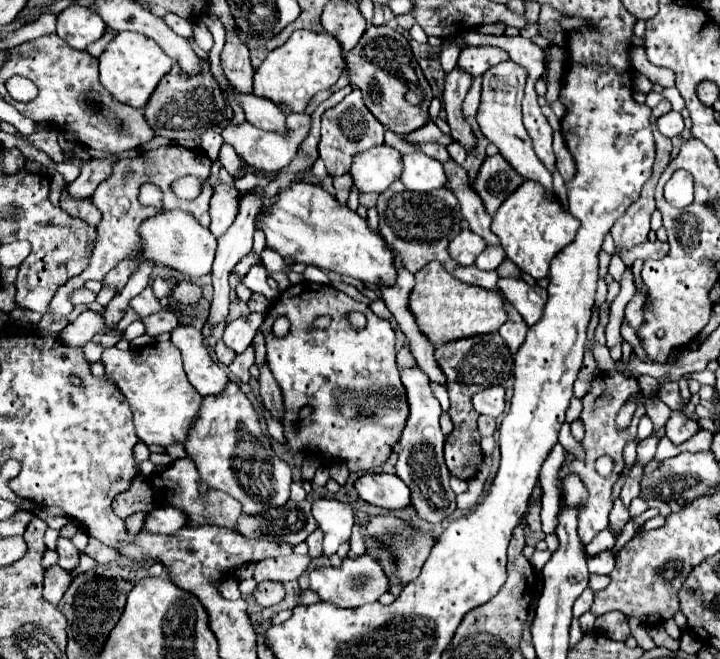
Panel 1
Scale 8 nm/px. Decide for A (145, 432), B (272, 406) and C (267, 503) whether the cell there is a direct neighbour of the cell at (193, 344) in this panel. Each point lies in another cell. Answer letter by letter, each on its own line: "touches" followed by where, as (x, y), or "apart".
A: touches (184, 369)
B: apart
C: touches (219, 394)

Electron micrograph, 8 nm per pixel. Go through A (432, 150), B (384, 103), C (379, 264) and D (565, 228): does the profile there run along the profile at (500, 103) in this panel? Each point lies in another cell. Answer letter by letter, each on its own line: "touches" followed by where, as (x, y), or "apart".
A: apart
B: apart
C: apart
D: touches (538, 183)

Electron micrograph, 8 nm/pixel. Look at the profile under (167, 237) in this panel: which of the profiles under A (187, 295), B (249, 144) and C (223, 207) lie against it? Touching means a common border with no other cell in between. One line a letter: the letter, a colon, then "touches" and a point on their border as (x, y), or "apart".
A: touches (188, 279)
B: apart
C: touches (211, 233)

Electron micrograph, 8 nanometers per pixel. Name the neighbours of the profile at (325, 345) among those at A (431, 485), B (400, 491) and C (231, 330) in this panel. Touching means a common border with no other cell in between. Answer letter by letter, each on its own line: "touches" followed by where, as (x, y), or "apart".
A: touches (407, 405)
B: touches (364, 471)
C: touches (262, 321)

